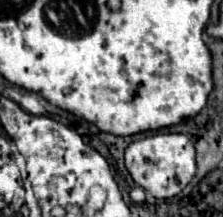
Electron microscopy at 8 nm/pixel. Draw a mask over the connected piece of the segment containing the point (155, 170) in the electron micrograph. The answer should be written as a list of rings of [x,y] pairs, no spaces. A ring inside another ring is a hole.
[[[160,132],[146,136],[142,140],[132,142],[126,148],[126,168],[132,180],[150,192],[154,198],[172,198],[184,190],[184,186],[194,178],[196,172],[196,158],[194,158],[194,144],[184,134]]]

